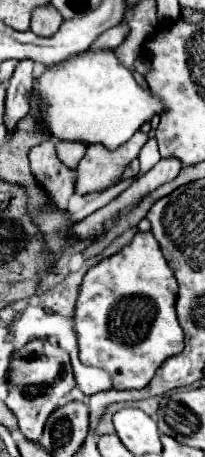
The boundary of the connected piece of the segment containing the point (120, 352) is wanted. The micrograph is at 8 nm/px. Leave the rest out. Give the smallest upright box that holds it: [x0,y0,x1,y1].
[76,232,184,390]

